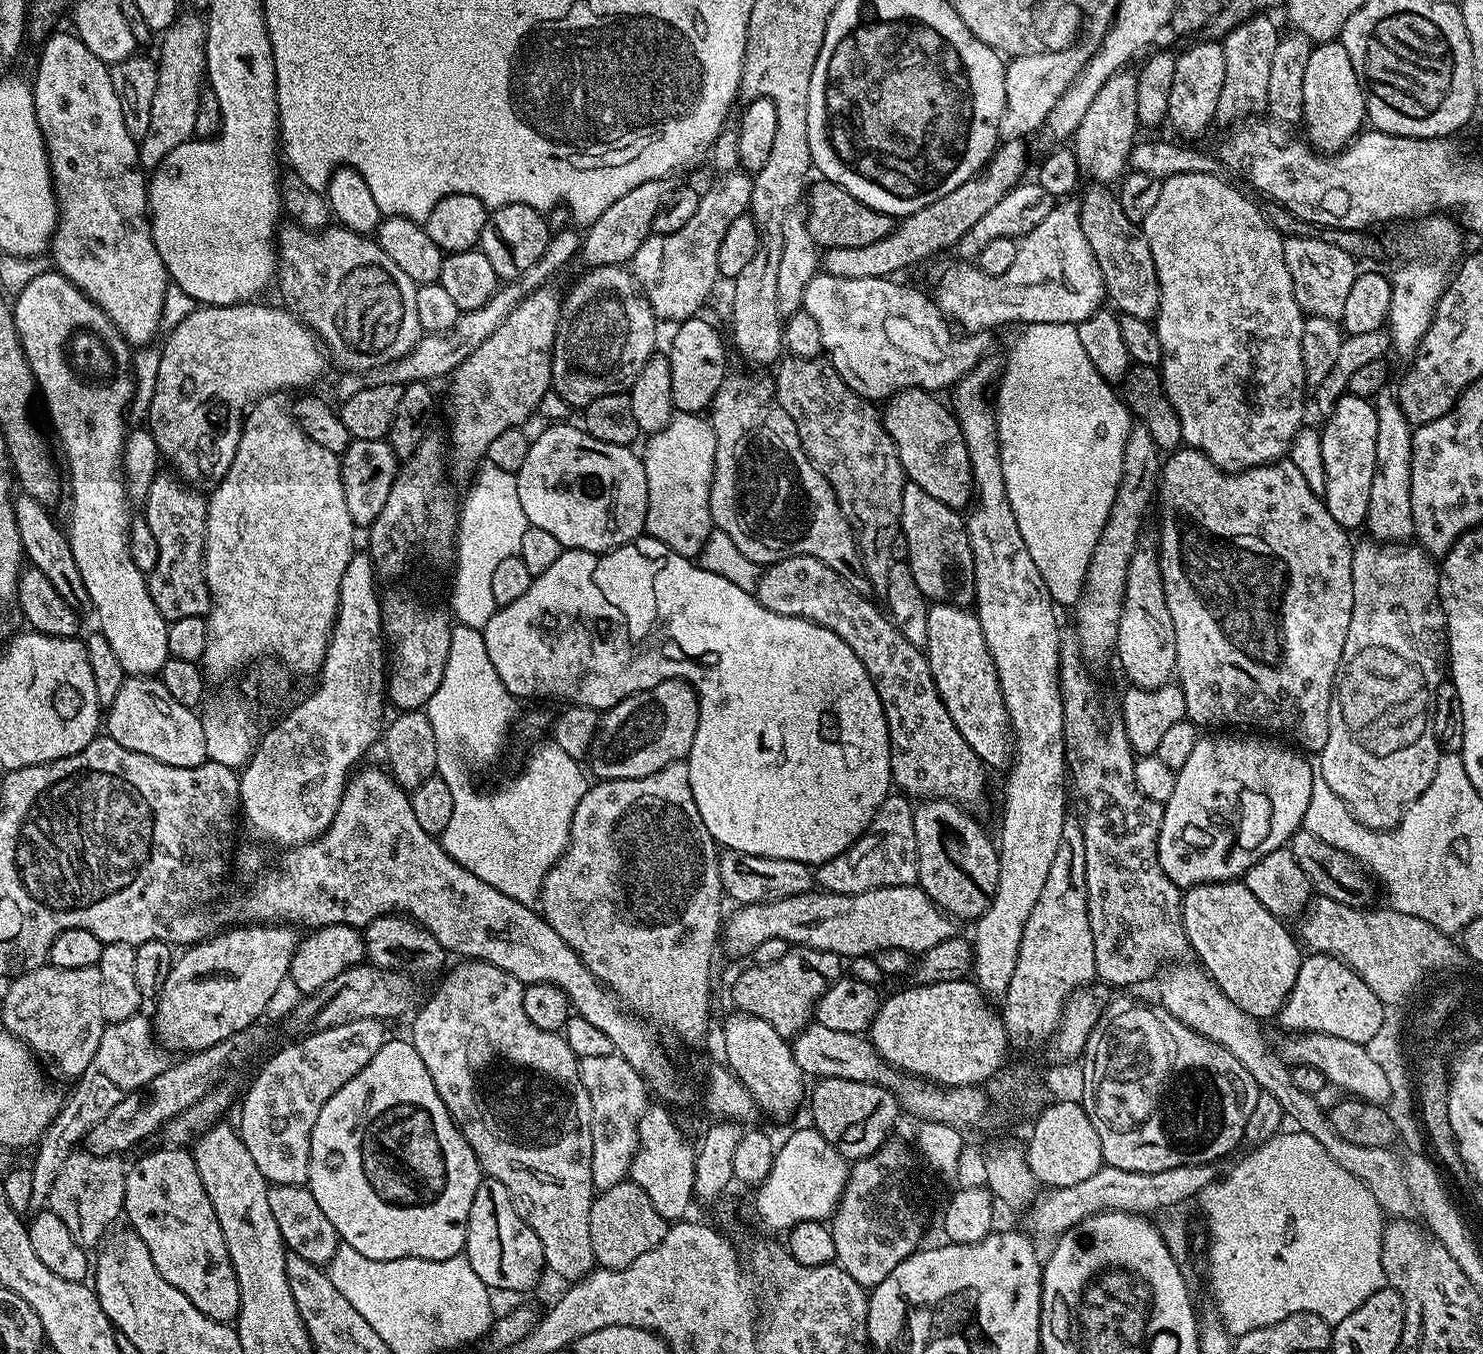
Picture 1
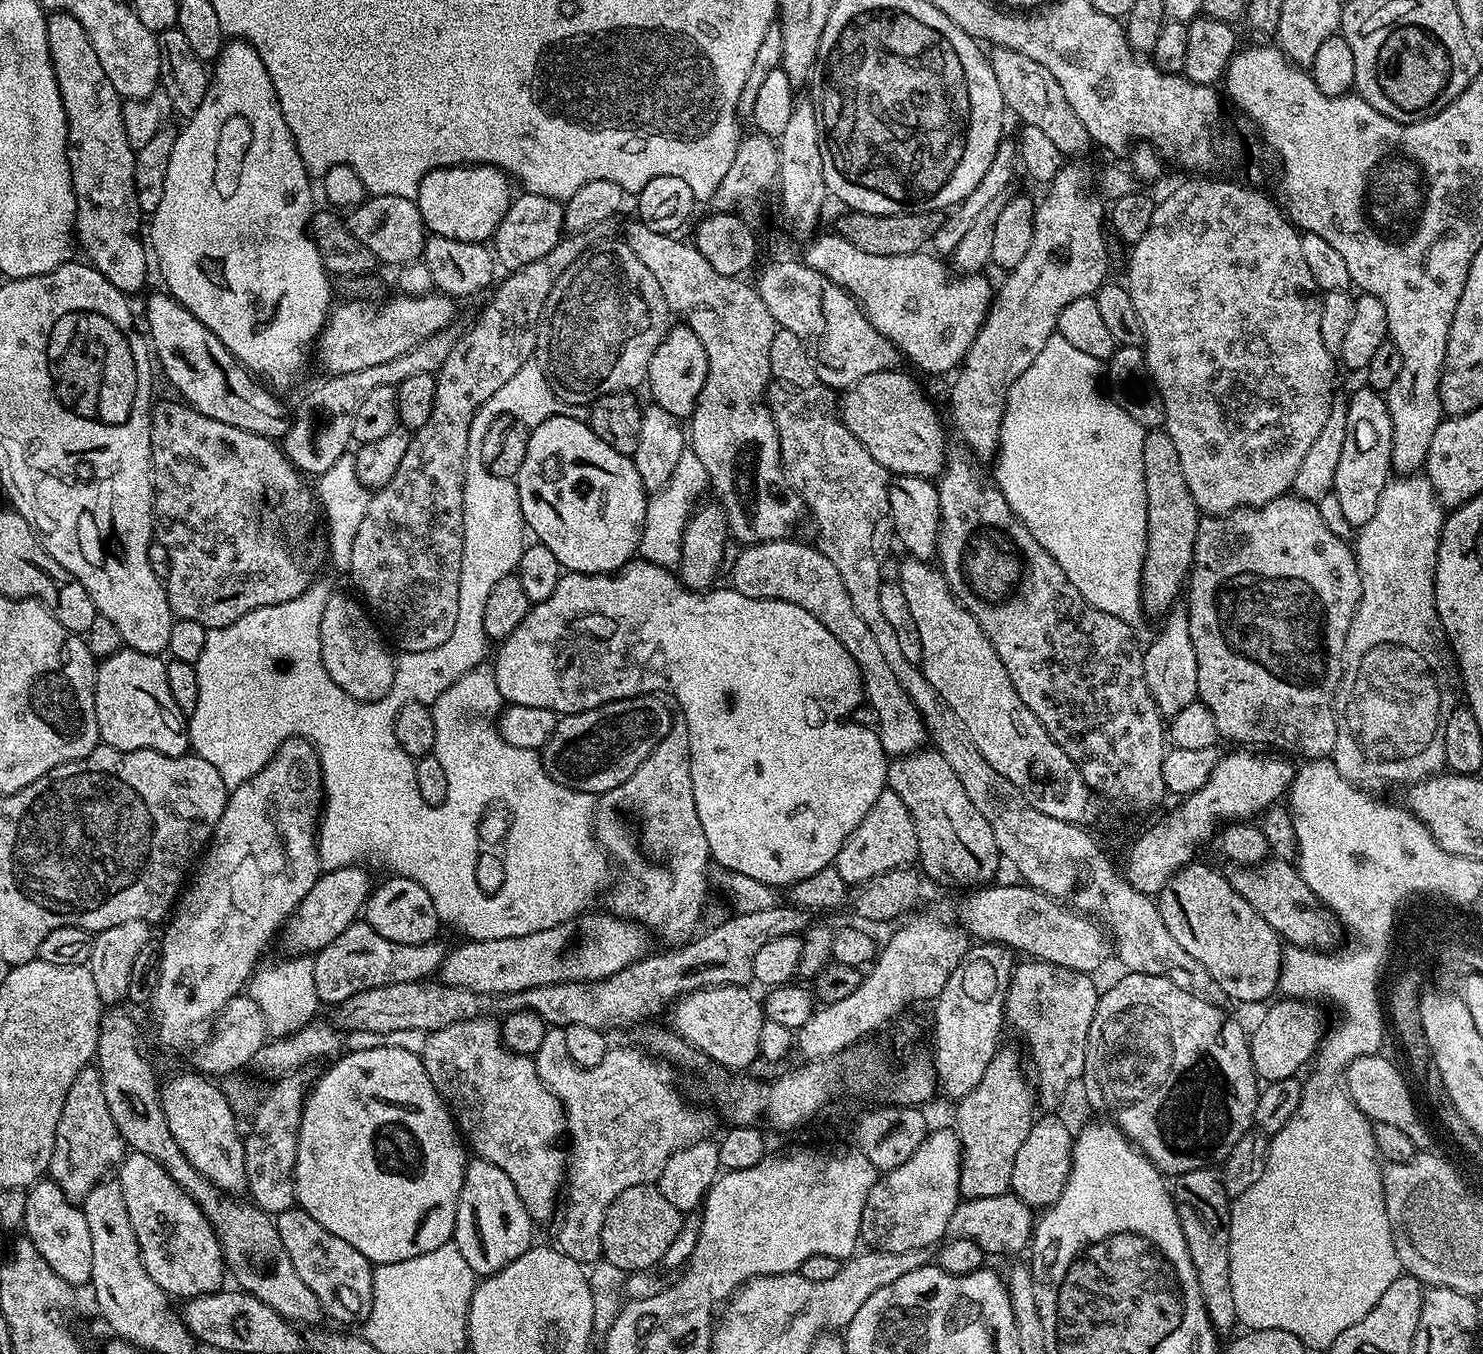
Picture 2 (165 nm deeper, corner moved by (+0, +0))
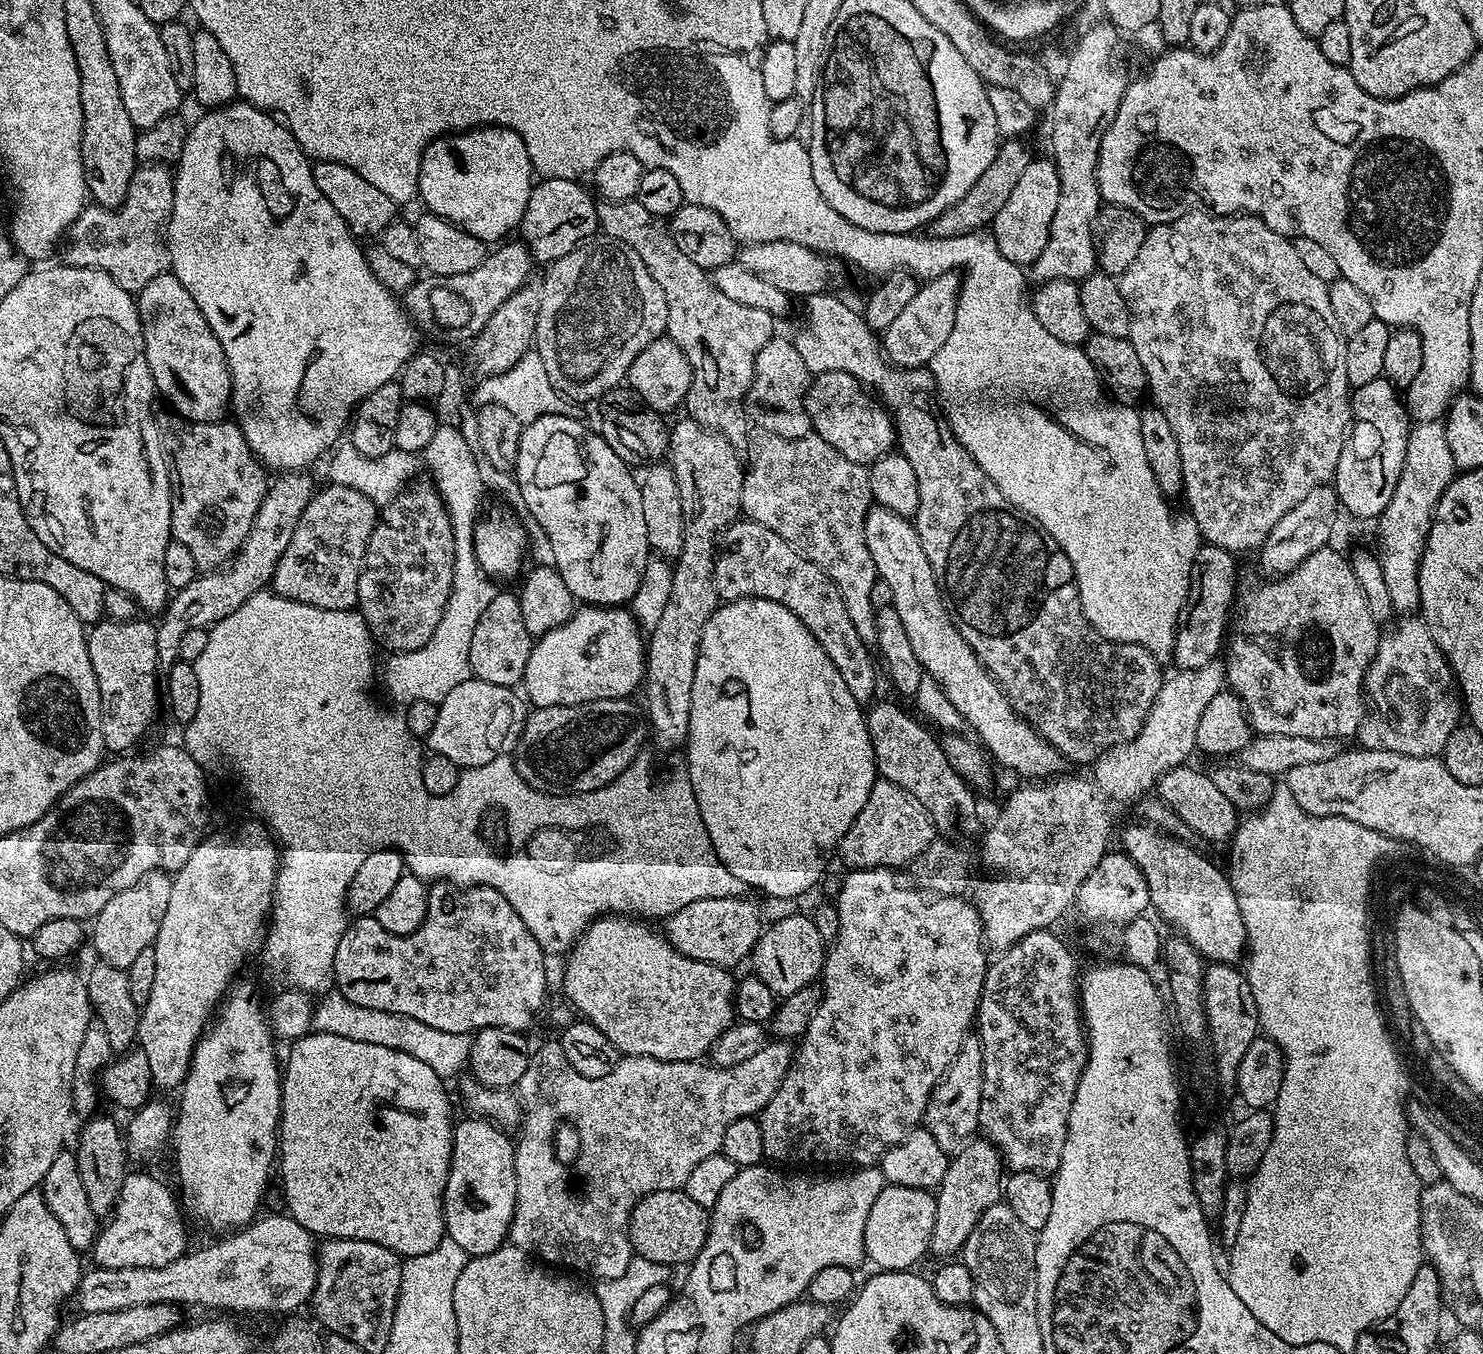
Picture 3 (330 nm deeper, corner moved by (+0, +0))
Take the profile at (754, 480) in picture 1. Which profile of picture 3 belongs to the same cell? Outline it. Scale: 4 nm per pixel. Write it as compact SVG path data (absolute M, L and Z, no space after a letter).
M637 200L597 203L596 219L599 231L634 250L634 254L642 258L642 266L650 270L650 278L662 286L666 298L666 334L678 342L692 371L687 415L704 428L720 432L733 442L739 441L746 425L746 401L754 378L754 362L758 350L762 350L774 334L774 318L766 310L742 306L742 302L726 298L726 294L714 286L711 275L678 250L674 238L668 233L667 223L650 214L650 210Z

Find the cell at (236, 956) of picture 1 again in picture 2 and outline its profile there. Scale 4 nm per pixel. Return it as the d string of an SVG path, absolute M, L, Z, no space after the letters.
M363 867L339 868L333 872L325 871L314 882L310 894L302 898L302 902L296 907L295 912L288 917L283 929L284 944L292 954L315 954L322 951L346 926L357 923L364 911L364 903L368 901L374 887Z

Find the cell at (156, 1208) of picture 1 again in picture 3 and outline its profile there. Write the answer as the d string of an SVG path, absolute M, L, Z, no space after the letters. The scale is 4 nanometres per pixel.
M148 1170L129 1171L122 1182L116 1207L96 1236L90 1256L101 1268L125 1268L126 1266L170 1266L189 1251L188 1228L184 1225L185 1213L177 1193L172 1192Z

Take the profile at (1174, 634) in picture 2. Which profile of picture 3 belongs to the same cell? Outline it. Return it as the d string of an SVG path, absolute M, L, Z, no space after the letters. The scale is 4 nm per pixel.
M1205 543L1198 550L1190 570L1188 597L1180 612L1180 621L1176 623L1171 659L1176 660L1177 669L1201 668L1221 655L1230 628L1228 611L1236 596L1236 560L1233 553L1210 543Z

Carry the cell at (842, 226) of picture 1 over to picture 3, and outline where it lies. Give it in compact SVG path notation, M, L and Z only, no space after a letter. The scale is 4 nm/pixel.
M1008 138L997 147L994 162L982 170L982 178L970 186L970 190L954 206L950 206L938 218L934 218L930 225L931 235L938 238L954 238L962 234L979 232L987 229L992 220L1002 210L1002 205L1010 198L1010 193L1014 191L1014 185L1018 183L1018 178L1030 166L1034 158L1034 152L1024 145L1025 141L1020 138Z

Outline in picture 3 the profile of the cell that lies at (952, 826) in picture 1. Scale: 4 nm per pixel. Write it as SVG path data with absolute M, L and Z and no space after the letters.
M879 700L866 712L877 773L883 779L902 786L902 790L914 794L914 798L918 798L918 802L922 802L928 811L928 817L937 829L952 828L959 820L970 819L976 808L972 801L973 789L964 783L954 766L950 766L943 743L932 737L933 729L923 728L914 717L908 716L906 709L888 700Z

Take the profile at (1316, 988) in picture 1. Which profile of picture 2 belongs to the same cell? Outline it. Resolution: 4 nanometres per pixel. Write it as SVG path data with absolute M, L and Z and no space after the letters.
M1280 998L1277 1004L1271 1004L1267 1005L1269 1008L1257 1022L1256 1029L1250 1032L1254 1070L1264 1082L1296 1076L1299 1068L1315 1057L1316 1049L1326 1032L1326 1024L1320 1021L1320 1012L1316 1009L1319 1007L1315 1003Z

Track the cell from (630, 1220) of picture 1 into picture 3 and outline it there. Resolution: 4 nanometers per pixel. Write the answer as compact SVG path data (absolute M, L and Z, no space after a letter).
M679 1188L646 1194L630 1214L628 1237L632 1243L632 1251L636 1256L665 1266L691 1265L708 1237L709 1219L706 1209L698 1206L694 1198L690 1198Z

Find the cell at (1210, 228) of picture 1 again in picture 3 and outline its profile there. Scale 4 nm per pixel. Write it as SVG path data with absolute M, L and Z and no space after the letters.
M1193 210L1182 214L1182 218L1174 218L1174 222L1151 225L1146 234L1146 242L1142 242L1142 250L1138 250L1138 258L1134 258L1134 262L1130 262L1130 270L1123 272L1118 279L1122 290L1122 298L1126 298L1126 306L1130 310L1130 334L1128 339L1131 340L1134 350L1138 350L1138 359L1142 361L1142 370L1146 370L1151 403L1160 408L1162 414L1166 414L1166 422L1170 422L1170 430L1174 430L1174 438L1178 438L1178 454L1182 454L1182 478L1184 479L1182 496L1183 499L1188 499L1187 511L1196 519L1201 537L1207 543L1224 548L1233 554L1241 554L1240 552L1246 551L1247 548L1259 549L1264 539L1270 534L1270 530L1278 522L1278 518L1282 518L1282 514L1286 514L1286 510L1294 510L1294 506L1298 506L1298 502L1302 502L1302 498L1306 498L1306 494L1310 494L1310 490L1314 490L1318 485L1331 481L1335 477L1338 458L1342 454L1350 431L1352 402L1350 399L1350 385L1346 378L1346 346L1348 342L1344 331L1338 326L1338 318L1334 318L1334 309L1330 306L1328 285L1324 284L1322 278L1317 278L1302 263L1302 258L1298 258L1295 243L1289 237L1270 230L1270 226L1266 226L1266 222L1262 222L1257 216L1247 214L1217 216L1207 210Z

